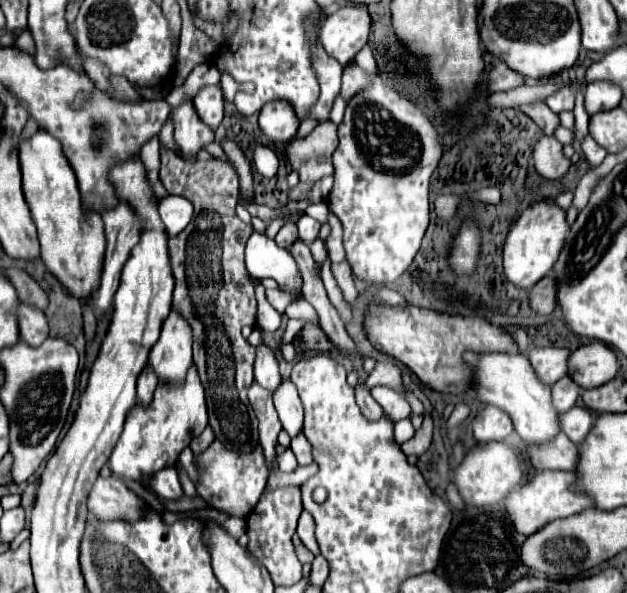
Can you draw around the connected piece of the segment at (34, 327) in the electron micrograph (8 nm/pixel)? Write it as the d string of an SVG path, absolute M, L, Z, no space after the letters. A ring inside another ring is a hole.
M20 305L18 307L18 325L20 325L20 341L38 347L50 337L50 329L46 329L44 313L36 311L36 307Z

